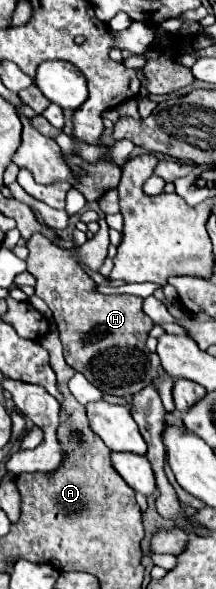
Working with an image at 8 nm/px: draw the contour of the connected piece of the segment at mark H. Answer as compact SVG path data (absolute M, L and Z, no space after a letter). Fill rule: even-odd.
M35 233L27 241L27 271L37 279L35 293L49 305L53 311L53 319L57 323L57 329L61 333L63 349L65 349L65 361L79 373L83 373L95 387L103 387L103 393L109 395L119 395L119 397L131 397L139 393L143 387L153 383L153 379L159 373L159 357L157 353L147 351L145 339L147 333L153 327L153 321L143 313L141 305L143 299L135 295L101 295L93 287L93 279L83 273L83 269L77 265L77 261L71 257L69 251L53 245L43 233Z

